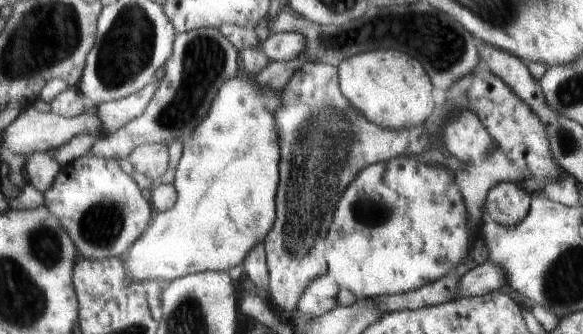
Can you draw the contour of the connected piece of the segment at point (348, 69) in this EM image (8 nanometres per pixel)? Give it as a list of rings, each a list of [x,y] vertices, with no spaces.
[[[373,50],[342,59],[339,87],[342,93],[369,121],[385,129],[414,129],[425,126],[435,110],[430,77],[412,57],[394,50]]]

